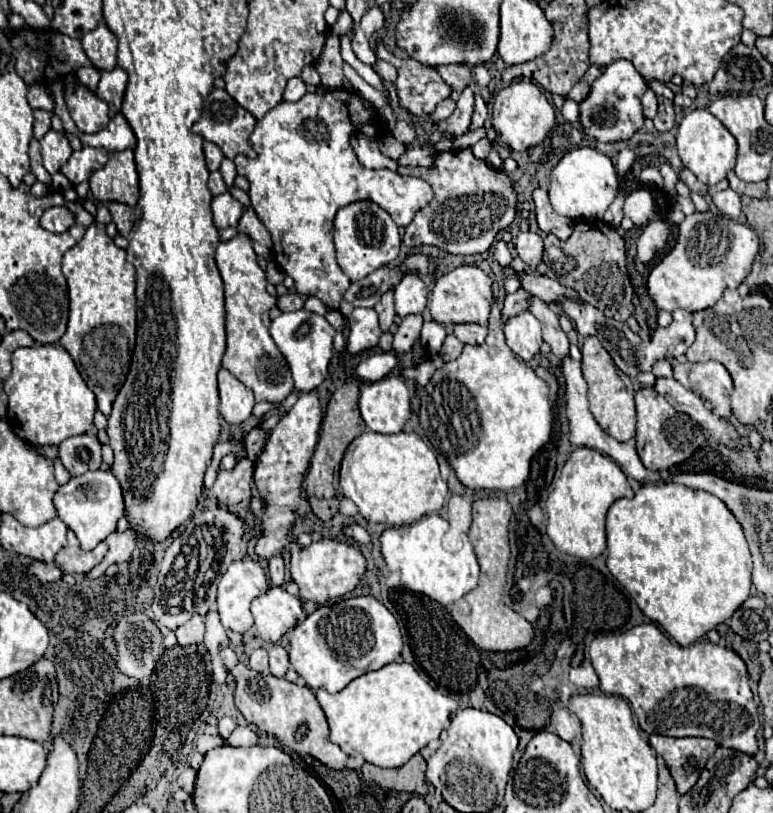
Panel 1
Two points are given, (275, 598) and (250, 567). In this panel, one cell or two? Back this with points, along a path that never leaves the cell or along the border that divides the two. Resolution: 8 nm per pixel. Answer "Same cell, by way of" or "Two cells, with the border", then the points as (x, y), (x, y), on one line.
Two cells, with the border (253, 630), (254, 618), (251, 614), (251, 604), (254, 602), (255, 598), (258, 598), (259, 596), (266, 594), (270, 586)

